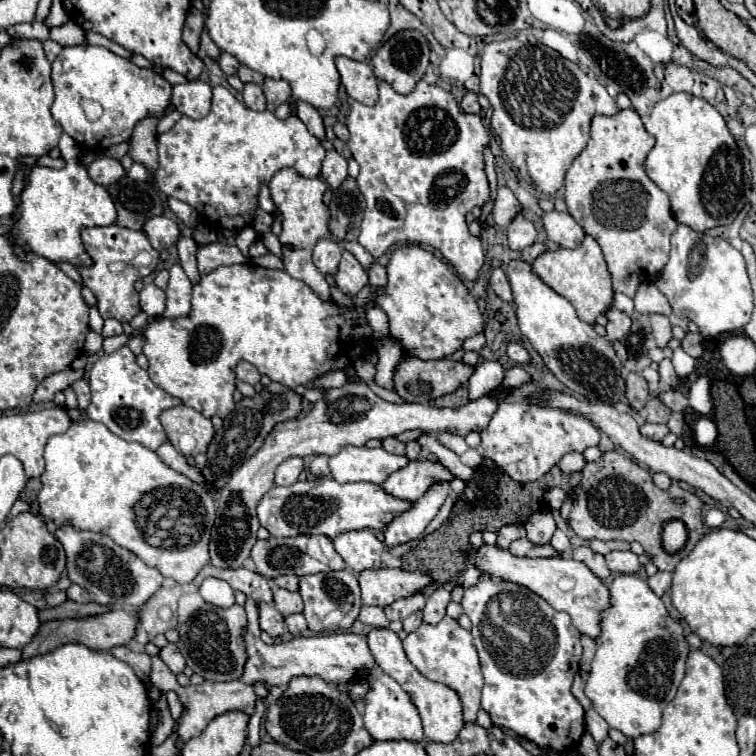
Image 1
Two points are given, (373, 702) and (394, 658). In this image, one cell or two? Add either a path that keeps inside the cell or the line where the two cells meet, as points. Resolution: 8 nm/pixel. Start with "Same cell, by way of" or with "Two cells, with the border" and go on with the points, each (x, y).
Two cells, with the border (377, 667), (380, 667), (388, 676), (394, 678), (409, 694), (409, 697), (420, 713), (425, 739)

